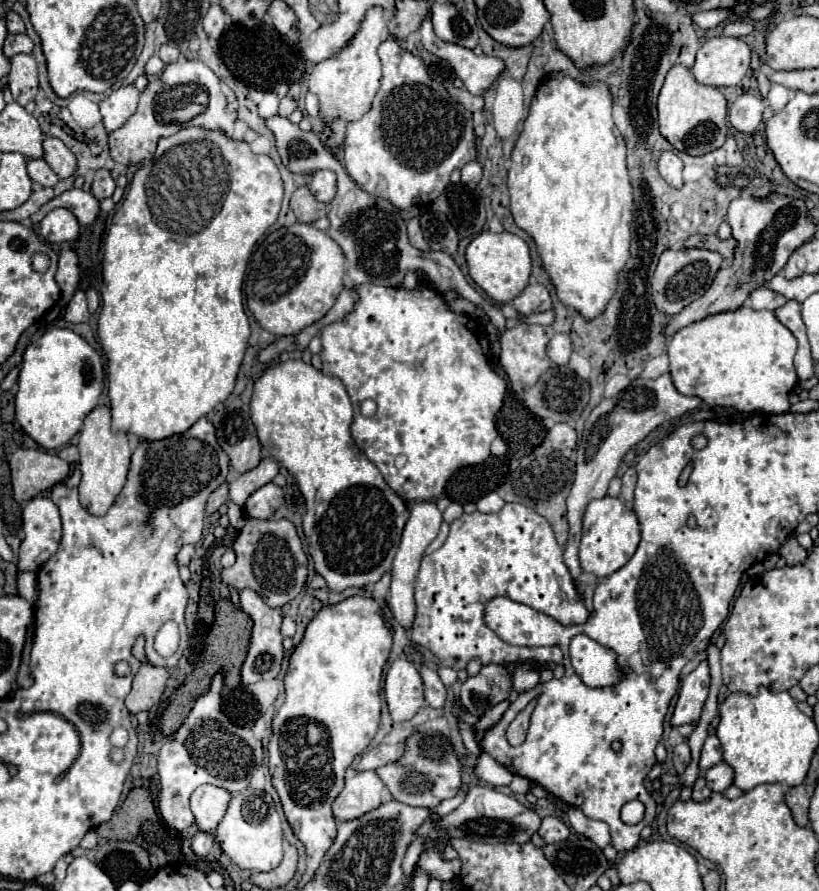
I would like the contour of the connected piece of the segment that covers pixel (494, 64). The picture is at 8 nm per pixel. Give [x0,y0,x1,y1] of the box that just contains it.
[419,18,503,96]

